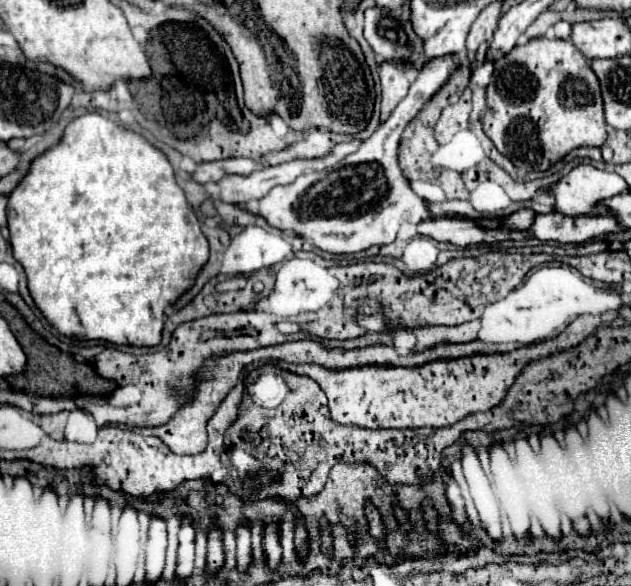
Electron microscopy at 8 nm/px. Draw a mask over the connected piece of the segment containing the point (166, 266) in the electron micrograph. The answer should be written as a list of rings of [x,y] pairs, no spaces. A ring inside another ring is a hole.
[[[87,112],[69,122],[61,142],[35,158],[31,172],[9,194],[7,218],[13,256],[27,274],[35,306],[53,328],[69,338],[157,346],[165,308],[195,284],[209,260],[207,238],[175,182],[167,156],[143,136],[121,128],[99,112]]]

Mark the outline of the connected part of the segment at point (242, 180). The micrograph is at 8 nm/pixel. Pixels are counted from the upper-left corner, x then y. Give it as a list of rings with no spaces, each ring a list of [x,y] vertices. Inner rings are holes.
[[[353,140],[353,142],[349,142],[349,144],[339,144],[339,146],[335,146],[327,156],[323,156],[323,158],[317,158],[317,160],[293,160],[293,162],[287,162],[287,164],[281,164],[281,166],[269,166],[269,168],[263,168],[263,170],[255,170],[255,172],[249,174],[249,176],[227,174],[225,178],[221,178],[221,180],[217,182],[217,186],[219,186],[219,198],[221,198],[223,202],[227,202],[227,204],[237,204],[237,206],[247,204],[249,200],[259,200],[259,198],[263,198],[265,194],[269,194],[271,188],[275,188],[275,186],[279,186],[279,184],[289,184],[289,182],[293,182],[293,180],[295,180],[297,176],[301,176],[301,174],[315,172],[315,170],[323,170],[325,166],[333,166],[333,162],[339,162],[339,160],[345,158],[347,154],[355,152],[355,150],[359,148],[359,144],[361,144],[359,140]]]

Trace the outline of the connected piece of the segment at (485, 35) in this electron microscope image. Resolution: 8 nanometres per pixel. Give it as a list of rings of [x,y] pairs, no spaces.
[[[501,2],[489,4],[479,14],[479,18],[475,20],[475,24],[471,26],[471,32],[467,36],[467,54],[465,54],[469,62],[473,62],[479,44],[481,42],[487,42],[489,38],[493,38],[493,32],[497,28],[497,20],[499,20],[499,10],[501,10]]]

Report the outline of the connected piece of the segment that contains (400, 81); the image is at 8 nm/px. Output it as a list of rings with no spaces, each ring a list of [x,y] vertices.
[[[389,62],[379,64],[379,76],[381,76],[381,88],[383,88],[383,100],[381,100],[381,122],[395,110],[397,102],[405,98],[409,92],[409,82],[405,78],[405,72]]]

